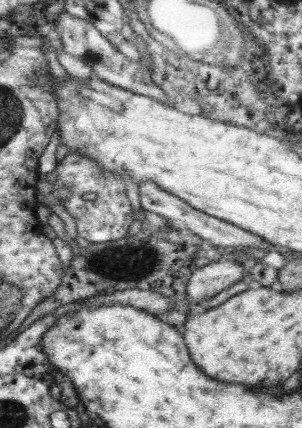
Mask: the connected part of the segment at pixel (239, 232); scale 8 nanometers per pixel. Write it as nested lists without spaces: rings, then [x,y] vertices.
[[[145,180],[139,185],[140,192],[140,206],[142,210],[153,212],[158,216],[164,217],[171,223],[172,227],[177,230],[189,229],[190,232],[196,234],[196,236],[202,238],[206,243],[211,243],[216,248],[226,247],[250,247],[260,248],[268,252],[274,252],[277,248],[274,245],[269,244],[266,240],[256,236],[256,234],[247,232],[238,226],[230,222],[212,217],[204,212],[195,210],[192,206],[188,205],[186,201],[180,199],[174,195],[170,195],[168,191],[162,190],[157,184]]]

